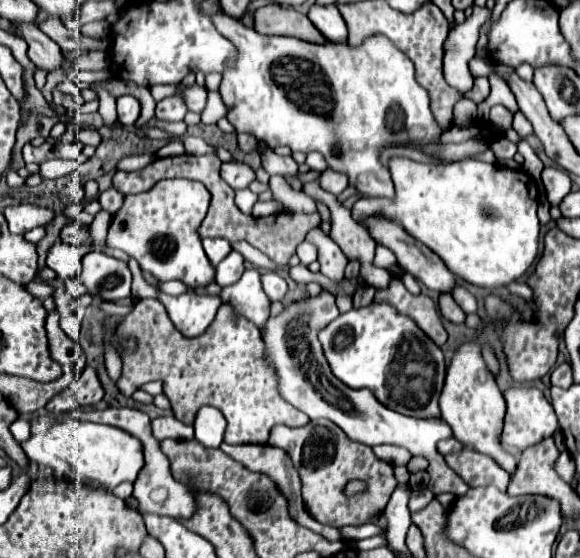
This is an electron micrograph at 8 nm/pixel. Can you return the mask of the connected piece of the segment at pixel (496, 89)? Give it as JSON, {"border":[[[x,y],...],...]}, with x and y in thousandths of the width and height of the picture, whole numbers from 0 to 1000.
{"border":[[[843,134],[843,149],[847,149],[847,167],[843,167],[843,174],[840,174],[836,181],[826,185],[826,213],[833,217],[833,210],[840,210],[840,203],[843,203],[843,195],[847,195],[850,188],[867,188],[867,192],[874,192],[881,203],[891,203],[895,192],[891,192],[891,185],[888,185],[884,167],[881,167],[881,159],[874,156],[874,149],[871,149],[864,138],[857,138],[857,134]]]}

